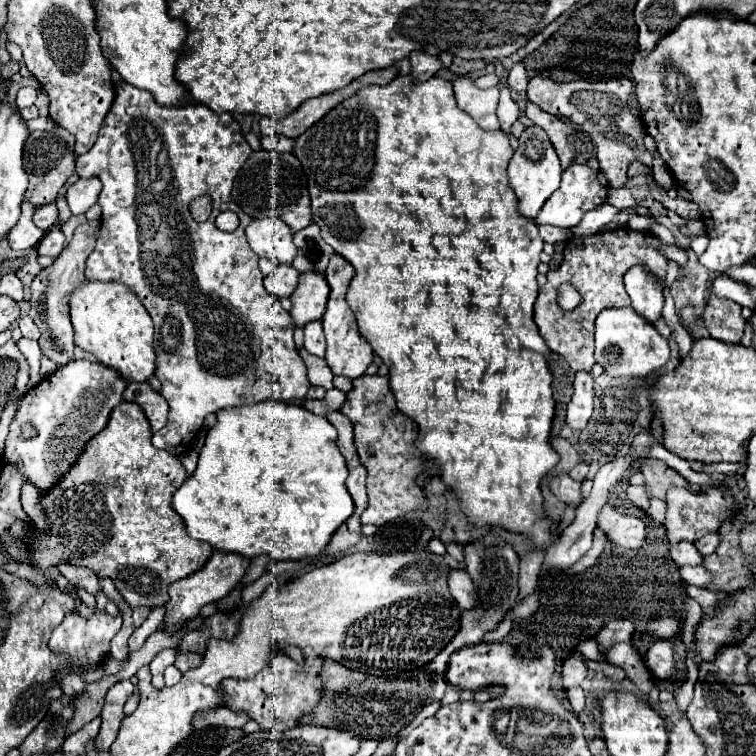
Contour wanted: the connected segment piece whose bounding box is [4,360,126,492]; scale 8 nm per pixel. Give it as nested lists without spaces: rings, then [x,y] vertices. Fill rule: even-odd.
[[[72,360],[66,366],[60,366],[54,374],[24,394],[18,416],[10,424],[4,462],[18,464],[20,474],[36,484],[40,492],[54,486],[54,482],[58,482],[58,474],[64,474],[76,462],[88,438],[106,426],[110,410],[122,402],[124,388],[126,382],[118,372],[108,370],[102,364]],[[26,424],[36,430],[36,436],[24,440],[22,428]]]

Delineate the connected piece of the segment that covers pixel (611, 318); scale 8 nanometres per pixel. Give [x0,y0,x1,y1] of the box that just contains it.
[596,306,670,378]

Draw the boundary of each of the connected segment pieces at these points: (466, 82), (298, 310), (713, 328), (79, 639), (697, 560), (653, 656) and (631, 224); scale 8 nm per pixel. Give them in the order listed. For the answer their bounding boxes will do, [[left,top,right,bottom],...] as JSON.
[[454,76,500,130],[290,272,330,328],[704,296,746,344],[50,612,122,662],[670,542,704,566],[646,640,674,680],[628,216,653,231]]

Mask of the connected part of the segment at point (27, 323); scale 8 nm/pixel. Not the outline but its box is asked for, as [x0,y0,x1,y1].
[18,316,40,340]

